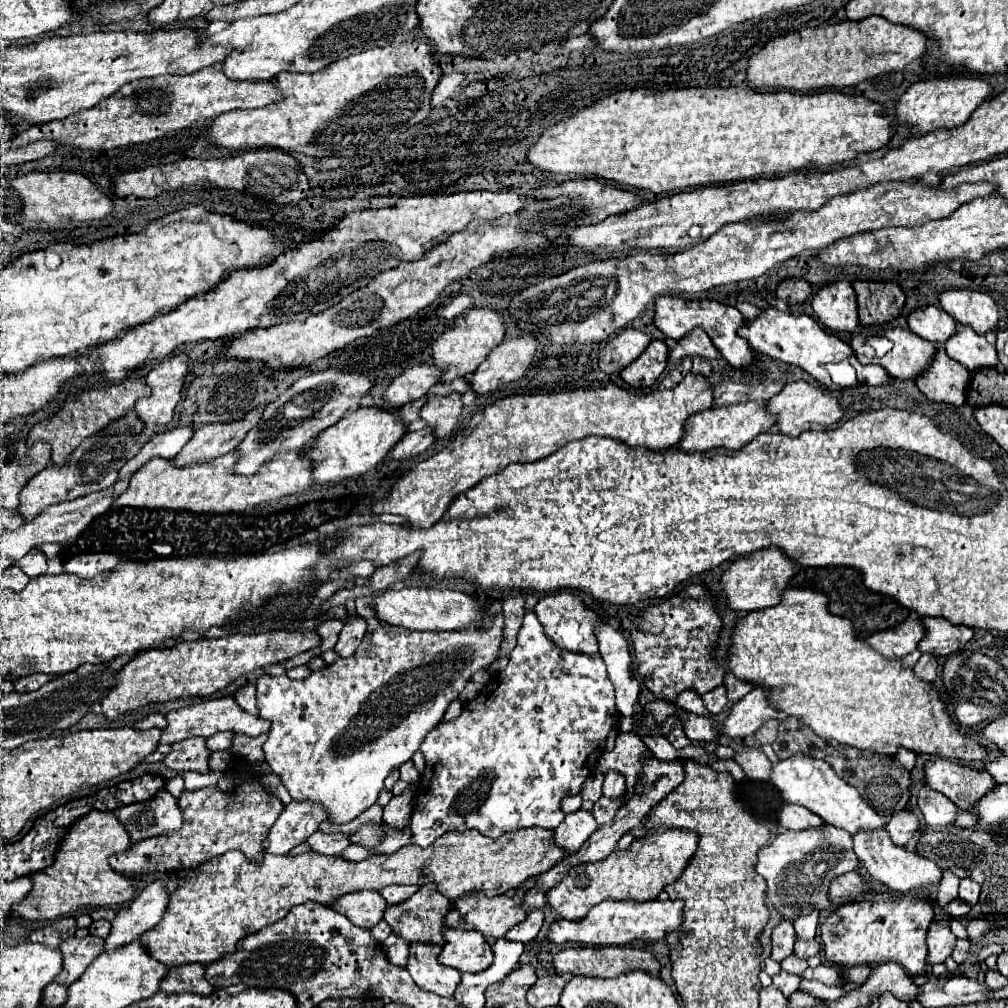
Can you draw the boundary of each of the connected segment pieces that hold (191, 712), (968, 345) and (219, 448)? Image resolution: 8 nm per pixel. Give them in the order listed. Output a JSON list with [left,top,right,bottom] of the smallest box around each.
[[160,695,270,743],[944,327,998,371],[172,407,264,467]]

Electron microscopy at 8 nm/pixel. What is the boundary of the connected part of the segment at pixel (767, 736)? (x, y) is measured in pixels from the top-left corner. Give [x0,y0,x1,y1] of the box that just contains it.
[754,719,780,745]

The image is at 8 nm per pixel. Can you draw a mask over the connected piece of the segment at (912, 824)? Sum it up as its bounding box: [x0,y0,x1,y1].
[886,811,920,847]

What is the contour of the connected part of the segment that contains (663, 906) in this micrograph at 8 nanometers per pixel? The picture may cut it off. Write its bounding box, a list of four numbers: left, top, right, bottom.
[548,899,684,945]

